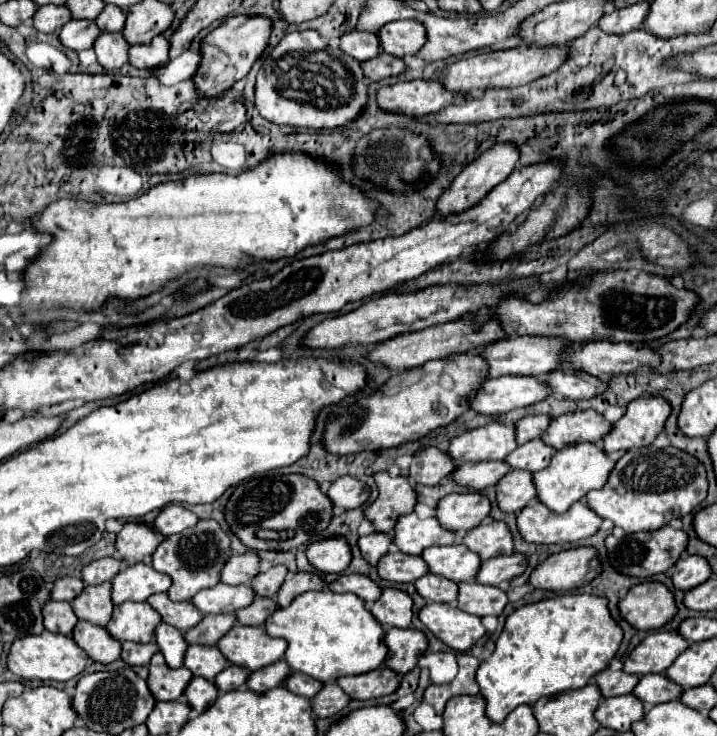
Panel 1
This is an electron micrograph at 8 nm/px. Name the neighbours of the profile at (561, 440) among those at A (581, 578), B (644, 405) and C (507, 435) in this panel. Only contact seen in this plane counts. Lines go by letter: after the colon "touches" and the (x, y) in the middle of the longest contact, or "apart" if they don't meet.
A: apart
B: touches (607, 434)
C: apart

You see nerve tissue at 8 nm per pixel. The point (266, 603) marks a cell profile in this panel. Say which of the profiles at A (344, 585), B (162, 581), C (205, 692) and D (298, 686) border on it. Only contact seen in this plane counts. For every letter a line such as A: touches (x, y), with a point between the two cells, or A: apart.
A: apart
B: apart
C: apart
D: apart

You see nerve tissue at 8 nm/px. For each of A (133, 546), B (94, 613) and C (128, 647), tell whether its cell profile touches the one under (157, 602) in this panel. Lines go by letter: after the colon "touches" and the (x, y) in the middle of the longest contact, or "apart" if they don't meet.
A: apart
B: apart
C: apart

